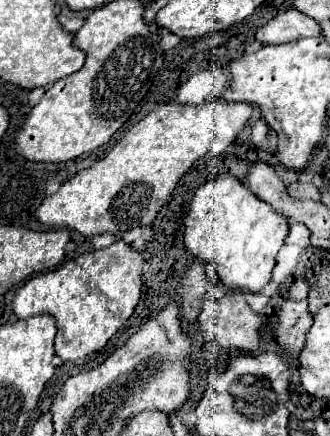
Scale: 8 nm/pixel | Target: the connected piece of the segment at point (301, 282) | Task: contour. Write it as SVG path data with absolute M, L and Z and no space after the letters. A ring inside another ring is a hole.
M298 278L298 280L292 282L288 294L290 294L290 298L306 298L308 296L308 290L310 290L308 280L306 278Z

